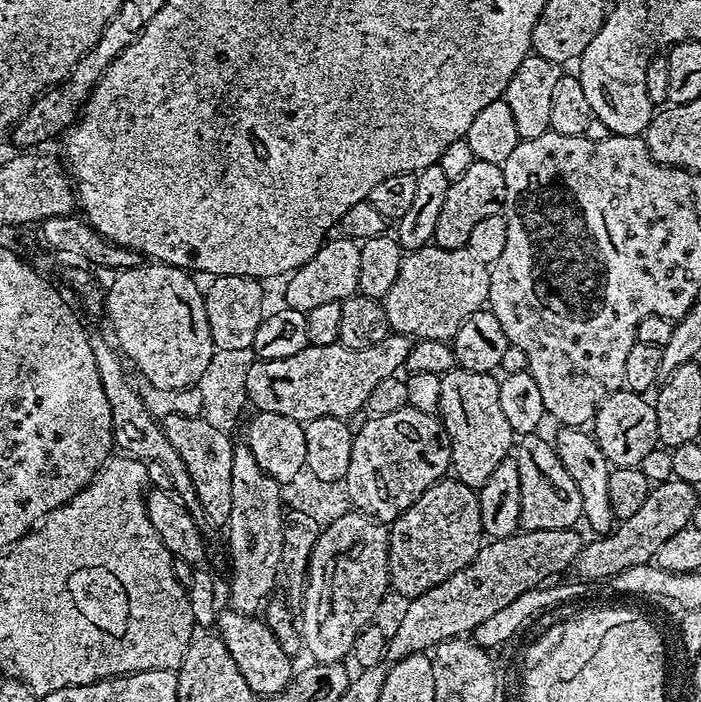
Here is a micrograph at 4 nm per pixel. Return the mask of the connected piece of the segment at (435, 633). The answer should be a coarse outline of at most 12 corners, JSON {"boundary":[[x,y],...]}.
{"boundary":[[579,531],[485,543],[407,601],[395,662],[475,633],[575,565]]}

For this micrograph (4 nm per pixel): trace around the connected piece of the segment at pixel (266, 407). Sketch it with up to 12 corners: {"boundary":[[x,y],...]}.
{"boundary":[[413,341],[339,342],[256,360],[243,395],[256,412],[348,420]]}

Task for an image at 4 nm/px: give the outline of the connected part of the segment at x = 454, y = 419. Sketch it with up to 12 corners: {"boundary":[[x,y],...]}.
{"boundary":[[493,373],[440,379],[455,479],[477,490],[516,438]]}

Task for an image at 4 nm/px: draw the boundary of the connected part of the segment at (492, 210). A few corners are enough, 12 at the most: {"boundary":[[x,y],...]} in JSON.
{"boundary":[[473,160],[451,181],[432,236],[465,247],[482,218],[501,215],[506,178]]}

